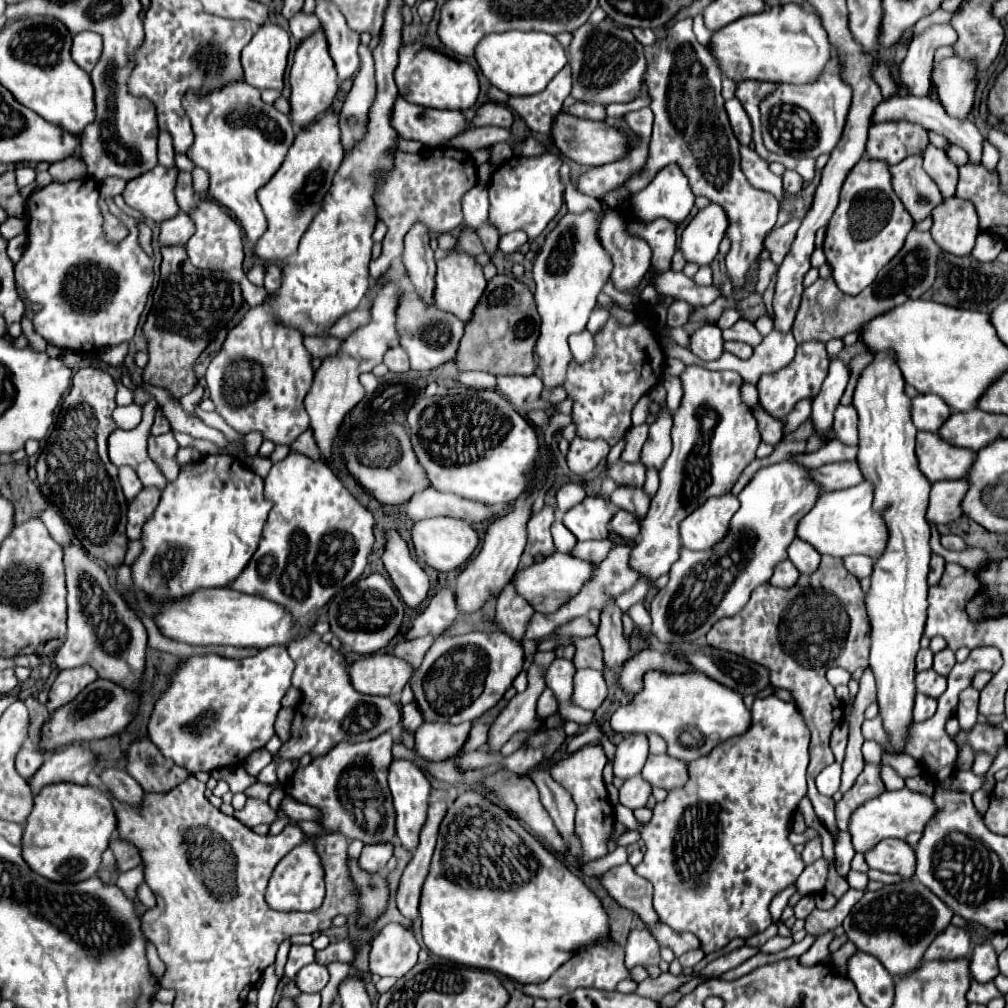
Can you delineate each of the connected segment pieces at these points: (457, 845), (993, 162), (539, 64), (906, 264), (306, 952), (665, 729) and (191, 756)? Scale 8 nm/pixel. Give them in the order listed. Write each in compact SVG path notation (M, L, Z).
M467 789L463 791L455 803L447 809L445 819L441 821L441 829L439 829L439 839L437 839L437 847L435 847L435 855L433 855L433 863L431 863L431 871L429 877L425 879L423 885L423 893L421 893L421 905L419 905L419 913L421 913L421 921L423 921L423 941L427 945L427 949L443 959L451 959L455 963L461 965L469 965L475 969L489 969L501 975L507 975L523 985L527 983L541 983L547 981L569 957L573 957L579 949L583 947L593 947L599 941L609 941L611 939L611 931L609 931L609 917L601 905L601 901L595 897L593 891L589 891L589 887L571 871L567 871L553 853L549 853L531 833L527 833L523 829L523 825L511 817L505 809L501 809L499 805L491 803L487 799L487 795L483 795L483 791L479 789Z
M985 139L983 141L983 157L981 157L981 163L987 169L995 169L997 167L997 161L999 161L999 151Z
M507 31L487 35L487 39L479 43L475 59L489 83L507 95L533 95L543 91L549 81L565 67L567 53L553 35L537 31Z
M911 229L905 241L905 247L879 271L877 279L859 295L847 295L839 291L833 277L817 279L803 293L803 301L801 301L801 307L795 319L795 329L793 329L795 341L797 343L805 343L805 341L827 343L829 339L841 339L847 333L857 331L863 323L867 323L875 315L881 315L905 303L909 299L909 285L911 285L911 299L919 299L925 291L931 289L931 283L935 283L939 251L941 247L933 241L929 231Z
M291 945L289 959L285 965L285 977L293 979L299 973L299 969L303 969L313 961L315 961L315 949L311 945Z
M649 671L645 673L643 689L633 701L613 713L611 727L617 733L659 733L665 739L671 757L691 763L713 751L719 743L745 733L751 727L751 713L739 693L715 683L703 673L667 675Z
M269 647L269 649L259 651L259 655L247 657L247 659L225 659L225 657L219 657L219 655L203 655L203 657L187 659L185 663L181 663L177 673L173 675L173 681L171 681L169 689L163 693L163 697L157 701L157 705L153 709L153 715L149 719L149 737L151 737L151 741L163 751L163 755L167 759L173 759L177 765L181 765L181 767L185 767L187 771L193 771L193 773L197 773L197 771L211 771L211 769L217 769L217 767L241 763L255 749L265 747L267 741L271 739L271 735L275 735L275 719L277 719L277 713L281 709L281 699L287 693L287 689L291 687L293 667L295 667L295 663L287 655L287 647Z

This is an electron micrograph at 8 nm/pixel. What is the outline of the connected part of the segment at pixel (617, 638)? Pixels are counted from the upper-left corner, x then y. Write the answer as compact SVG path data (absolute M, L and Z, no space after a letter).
M607 601L601 611L601 623L597 633L605 651L605 665L615 669L615 673L619 673L621 665L629 659L629 643L623 639L621 615L623 611L615 605L615 601Z

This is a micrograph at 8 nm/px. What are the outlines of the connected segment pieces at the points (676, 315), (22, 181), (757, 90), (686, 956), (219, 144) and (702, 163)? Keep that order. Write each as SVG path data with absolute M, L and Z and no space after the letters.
M675 301L671 307L669 307L669 313L667 313L667 323L669 325L685 325L689 321L693 313L693 305L689 305L687 301Z
M17 167L15 173L17 173L17 185L19 187L25 187L25 185L35 181L35 171L31 167Z
M747 81L747 83L737 83L737 99L743 103L751 123L753 123L753 137L761 135L761 115L759 115L759 103L771 93L775 91L775 83L755 83L755 81Z
M697 949L697 951L687 951L687 953L683 953L683 955L679 957L679 963L681 963L683 969L691 969L691 967L697 965L703 957L705 957L705 953L703 953L701 949Z
M245 81L231 83L207 97L187 95L183 99L183 105L195 133L195 143L187 153L189 159L209 173L209 195L213 197L213 201L235 215L247 239L251 243L257 243L259 237L267 231L267 219L257 201L257 191L281 167L289 147L293 145L295 131L291 117L265 103L263 121L261 91Z
M691 17L675 21L667 37L655 45L645 47L647 57L647 85L651 97L651 109L655 113L649 159L639 175L633 175L623 187L603 199L603 209L611 211L625 199L639 193L655 177L655 173L669 165L679 163L689 177L695 195L707 197L711 203L721 205L731 221L727 237L731 239L731 251L725 257L727 275L733 287L745 287L747 273L763 251L763 239L777 221L779 201L767 191L755 189L741 171L739 165L739 141L733 135L725 101L721 97L721 73L715 57L703 47L693 29Z

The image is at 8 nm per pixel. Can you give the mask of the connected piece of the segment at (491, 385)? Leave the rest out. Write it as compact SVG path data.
M467 371L467 373L459 375L459 381L473 389L497 389L497 379L495 379L495 375L489 375L489 373L479 373L479 371L469 373Z

